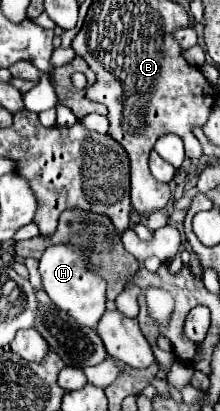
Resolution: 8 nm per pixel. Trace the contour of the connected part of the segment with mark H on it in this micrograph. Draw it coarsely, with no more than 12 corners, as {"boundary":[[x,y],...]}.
{"boundary":[[72,245],[40,259],[42,289],[84,327],[106,311],[106,281]]}

